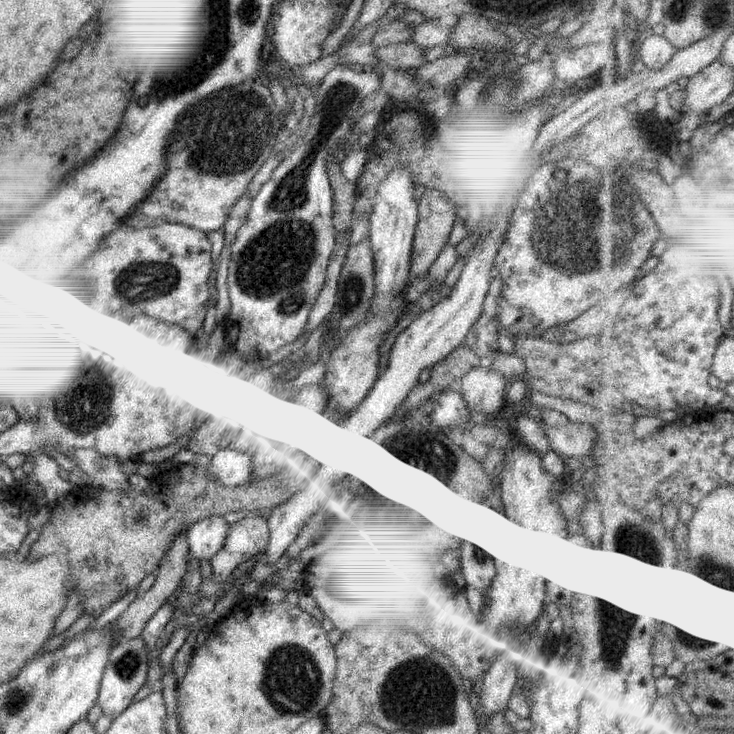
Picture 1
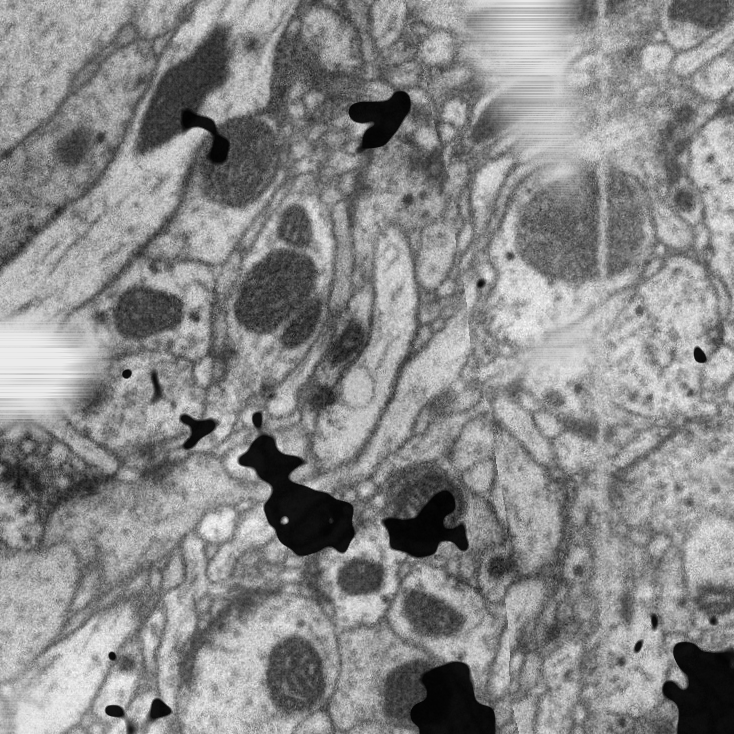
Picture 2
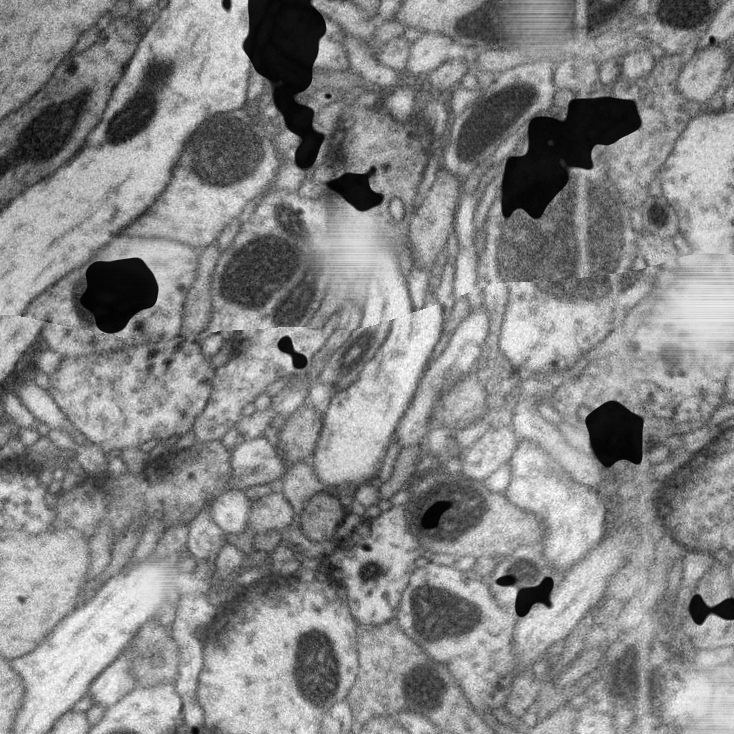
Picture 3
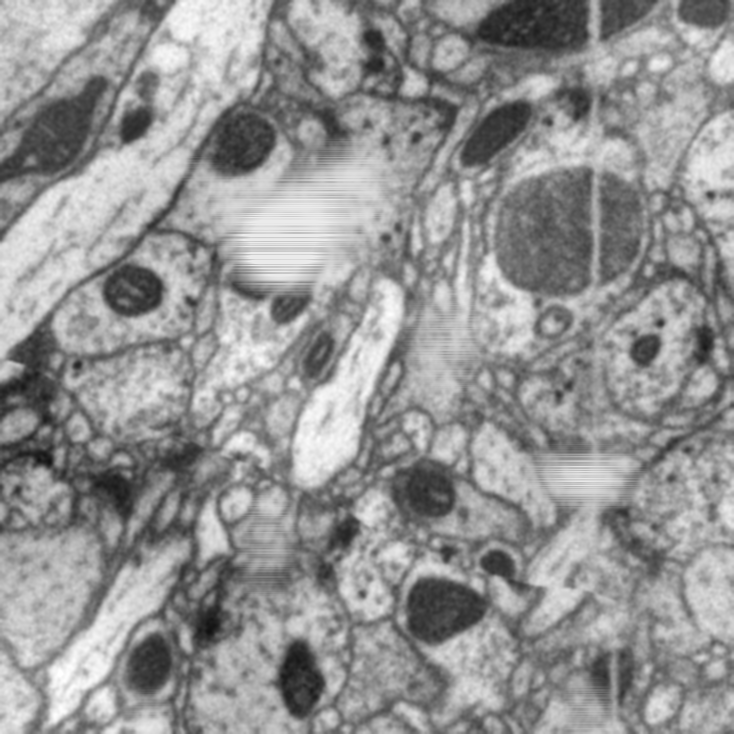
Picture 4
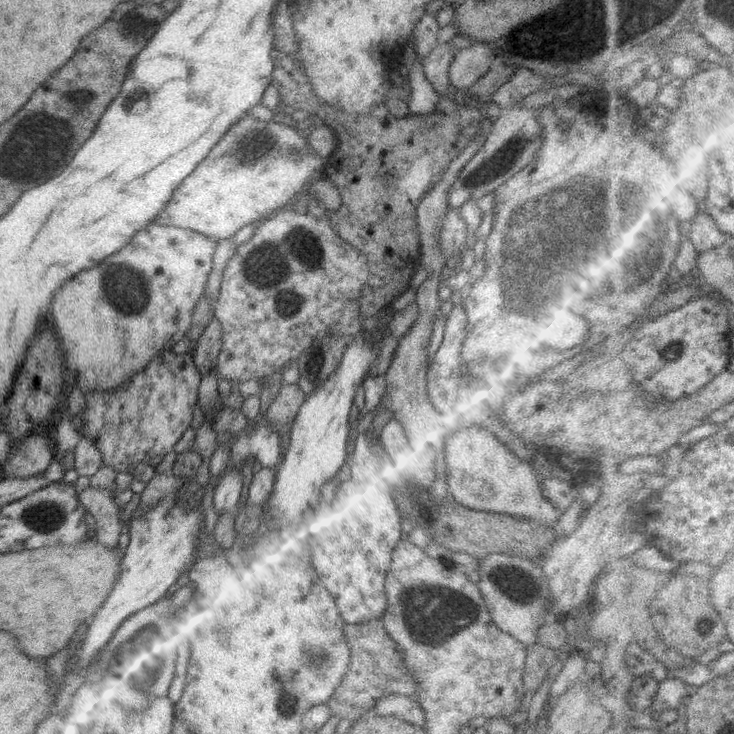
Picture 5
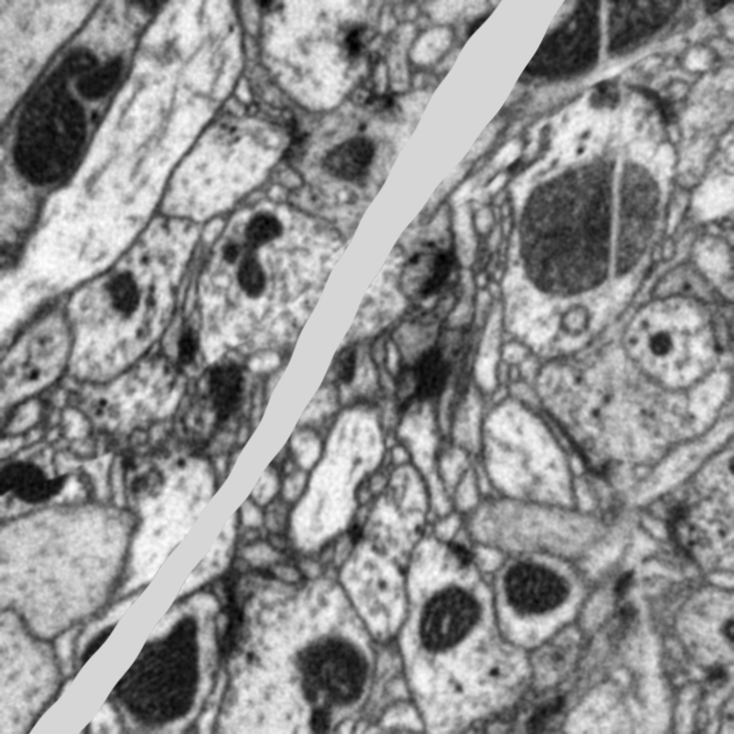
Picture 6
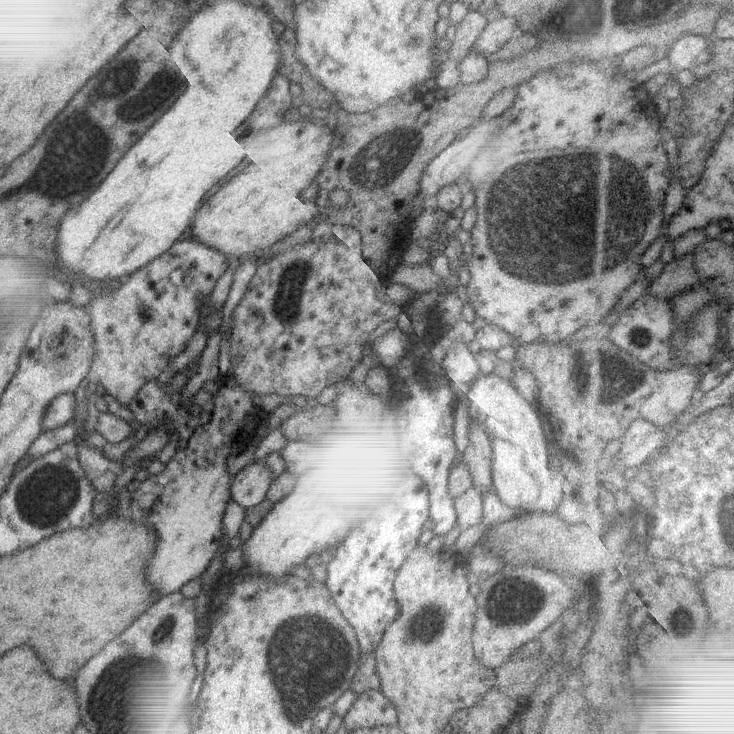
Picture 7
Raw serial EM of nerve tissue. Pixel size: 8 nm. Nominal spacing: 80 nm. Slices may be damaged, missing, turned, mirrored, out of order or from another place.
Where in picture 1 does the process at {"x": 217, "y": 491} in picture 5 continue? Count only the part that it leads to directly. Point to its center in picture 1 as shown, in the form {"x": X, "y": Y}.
{"x": 205, "y": 538}

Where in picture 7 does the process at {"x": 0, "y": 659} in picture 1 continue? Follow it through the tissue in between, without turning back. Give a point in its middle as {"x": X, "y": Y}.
{"x": 73, "y": 594}

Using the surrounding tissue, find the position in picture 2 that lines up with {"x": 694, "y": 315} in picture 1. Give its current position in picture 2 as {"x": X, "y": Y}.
{"x": 689, "y": 323}

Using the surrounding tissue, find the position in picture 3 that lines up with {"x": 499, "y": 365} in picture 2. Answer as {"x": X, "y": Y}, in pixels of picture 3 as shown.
{"x": 524, "y": 390}

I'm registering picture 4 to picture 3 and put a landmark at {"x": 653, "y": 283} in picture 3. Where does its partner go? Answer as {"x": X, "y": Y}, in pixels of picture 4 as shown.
{"x": 635, "y": 278}

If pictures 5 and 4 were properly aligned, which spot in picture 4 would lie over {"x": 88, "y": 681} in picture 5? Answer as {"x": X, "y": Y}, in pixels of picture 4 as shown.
{"x": 92, "y": 691}

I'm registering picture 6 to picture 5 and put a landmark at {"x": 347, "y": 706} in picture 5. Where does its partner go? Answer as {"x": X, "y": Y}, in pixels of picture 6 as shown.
{"x": 366, "y": 717}

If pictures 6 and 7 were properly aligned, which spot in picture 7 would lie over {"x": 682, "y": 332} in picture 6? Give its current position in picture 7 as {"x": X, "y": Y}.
{"x": 666, "y": 331}

